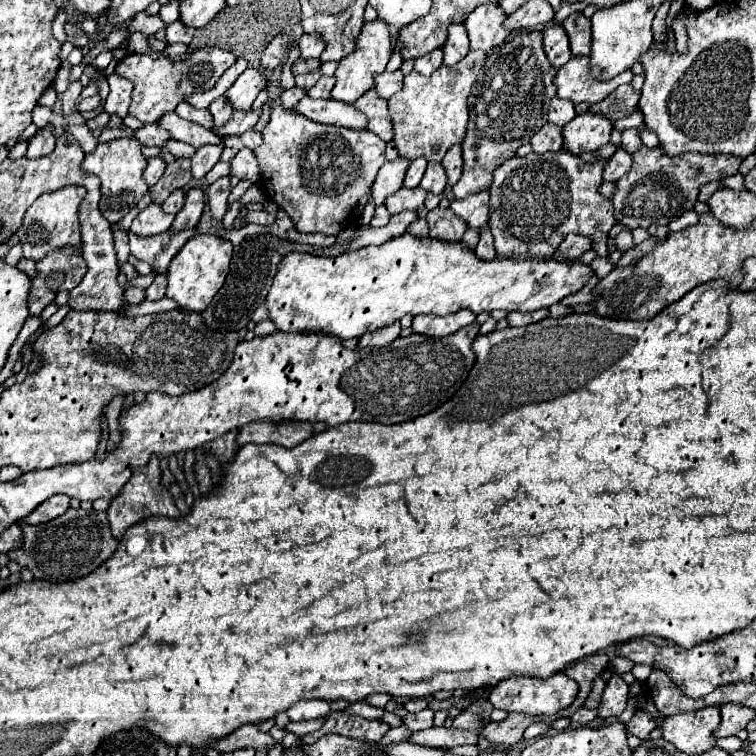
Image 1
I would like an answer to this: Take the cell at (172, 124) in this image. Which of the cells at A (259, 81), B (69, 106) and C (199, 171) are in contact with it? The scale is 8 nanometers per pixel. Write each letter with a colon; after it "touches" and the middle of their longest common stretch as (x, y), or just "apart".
A: apart
B: apart
C: touches (209, 143)

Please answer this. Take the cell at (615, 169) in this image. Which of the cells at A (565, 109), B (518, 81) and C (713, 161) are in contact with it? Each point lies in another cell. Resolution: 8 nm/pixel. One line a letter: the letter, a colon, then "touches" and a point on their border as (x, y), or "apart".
A: apart
B: apart
C: touches (629, 170)

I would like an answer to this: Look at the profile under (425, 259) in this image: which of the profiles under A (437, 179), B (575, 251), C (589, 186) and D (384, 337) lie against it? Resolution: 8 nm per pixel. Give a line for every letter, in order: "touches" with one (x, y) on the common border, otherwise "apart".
A: apart
B: touches (565, 260)
C: touches (524, 257)
D: touches (380, 328)

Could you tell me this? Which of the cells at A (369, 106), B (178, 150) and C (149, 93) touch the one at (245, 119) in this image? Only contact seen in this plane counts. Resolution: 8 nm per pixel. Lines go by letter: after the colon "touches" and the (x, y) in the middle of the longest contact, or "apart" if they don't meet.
A: apart
B: apart
C: apart

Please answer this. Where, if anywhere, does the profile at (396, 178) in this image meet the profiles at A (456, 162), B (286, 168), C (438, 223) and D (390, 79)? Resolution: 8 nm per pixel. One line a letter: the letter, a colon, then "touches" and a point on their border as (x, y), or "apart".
A: apart
B: touches (375, 178)
C: apart
D: apart

